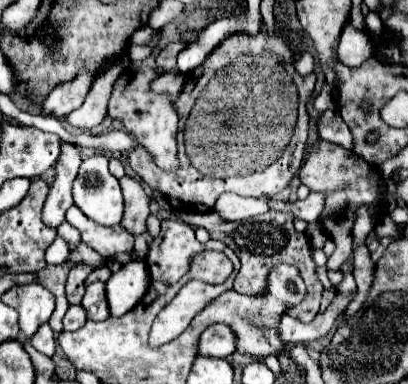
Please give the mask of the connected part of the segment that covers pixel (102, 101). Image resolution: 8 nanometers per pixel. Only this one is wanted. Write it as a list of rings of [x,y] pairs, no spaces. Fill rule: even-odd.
[[[116,64],[112,68],[108,66],[104,74],[100,72],[82,106],[66,116],[67,122],[86,130],[98,126],[106,118],[106,102],[110,100],[110,92],[120,74],[122,74],[122,68]]]

